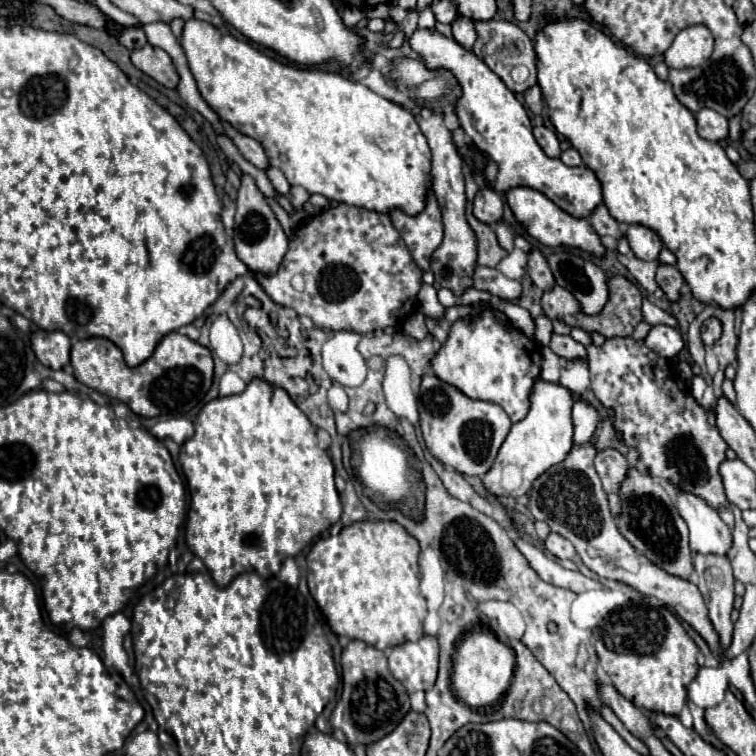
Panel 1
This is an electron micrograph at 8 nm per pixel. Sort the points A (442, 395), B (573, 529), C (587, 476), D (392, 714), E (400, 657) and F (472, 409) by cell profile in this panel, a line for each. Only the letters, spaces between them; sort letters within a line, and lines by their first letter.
A F
B C
D
E

